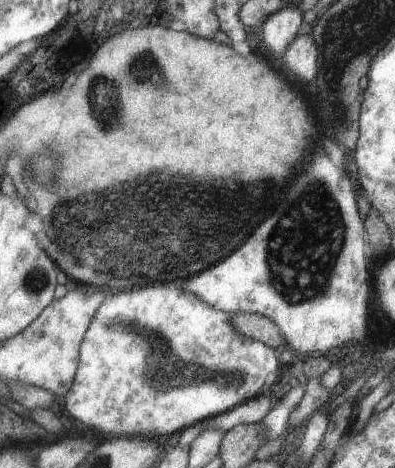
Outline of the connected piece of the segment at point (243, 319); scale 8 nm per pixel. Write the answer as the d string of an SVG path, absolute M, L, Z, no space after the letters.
M236 312L232 314L232 328L244 336L259 339L268 346L280 348L286 344L278 324L272 323L270 318L262 314Z

